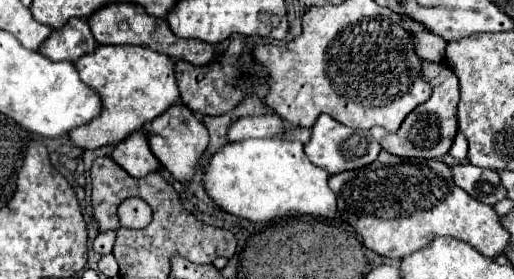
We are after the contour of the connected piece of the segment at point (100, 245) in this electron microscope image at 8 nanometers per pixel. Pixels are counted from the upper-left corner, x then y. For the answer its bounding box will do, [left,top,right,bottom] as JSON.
[93,230,115,254]

